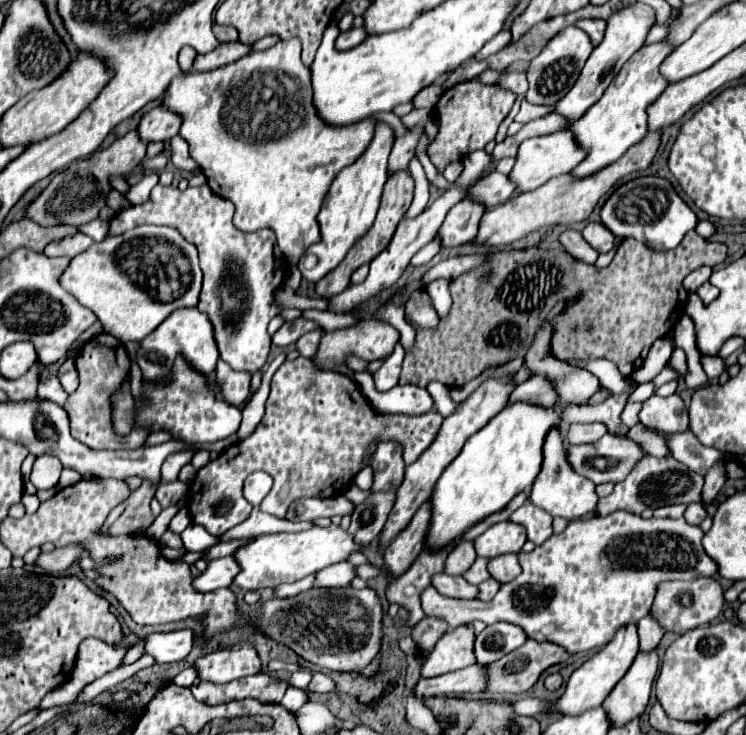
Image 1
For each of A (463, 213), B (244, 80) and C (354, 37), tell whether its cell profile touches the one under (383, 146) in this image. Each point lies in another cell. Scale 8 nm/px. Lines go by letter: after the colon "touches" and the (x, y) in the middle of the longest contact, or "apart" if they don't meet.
A: apart
B: touches (327, 192)
C: apart

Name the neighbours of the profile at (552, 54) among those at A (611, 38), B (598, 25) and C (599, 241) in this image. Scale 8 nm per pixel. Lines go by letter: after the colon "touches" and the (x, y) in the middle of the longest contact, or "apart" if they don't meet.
A: touches (576, 80)
B: touches (585, 34)
C: apart

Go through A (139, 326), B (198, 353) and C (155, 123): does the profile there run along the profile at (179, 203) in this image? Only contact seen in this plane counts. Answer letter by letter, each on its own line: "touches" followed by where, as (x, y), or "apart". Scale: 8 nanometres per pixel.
A: touches (197, 256)
B: touches (212, 331)
C: apart

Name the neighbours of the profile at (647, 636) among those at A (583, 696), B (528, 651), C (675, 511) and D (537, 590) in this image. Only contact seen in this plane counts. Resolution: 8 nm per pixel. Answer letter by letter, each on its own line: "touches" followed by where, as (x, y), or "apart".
A: touches (638, 637)
B: apart
C: apart
D: touches (643, 617)

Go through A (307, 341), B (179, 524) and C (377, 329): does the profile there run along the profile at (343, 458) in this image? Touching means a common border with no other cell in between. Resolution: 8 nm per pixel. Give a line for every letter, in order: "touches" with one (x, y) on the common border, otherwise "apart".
A: touches (306, 358)
B: touches (189, 513)
C: touches (321, 367)

